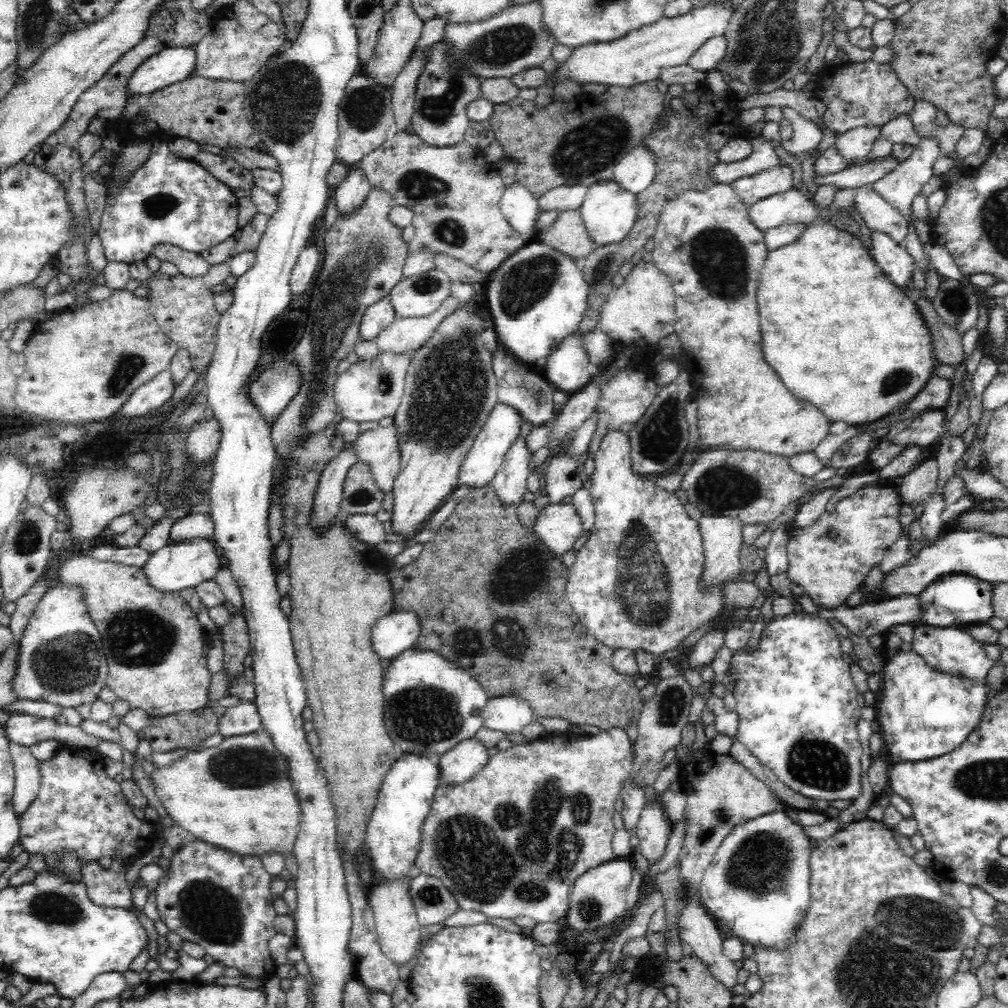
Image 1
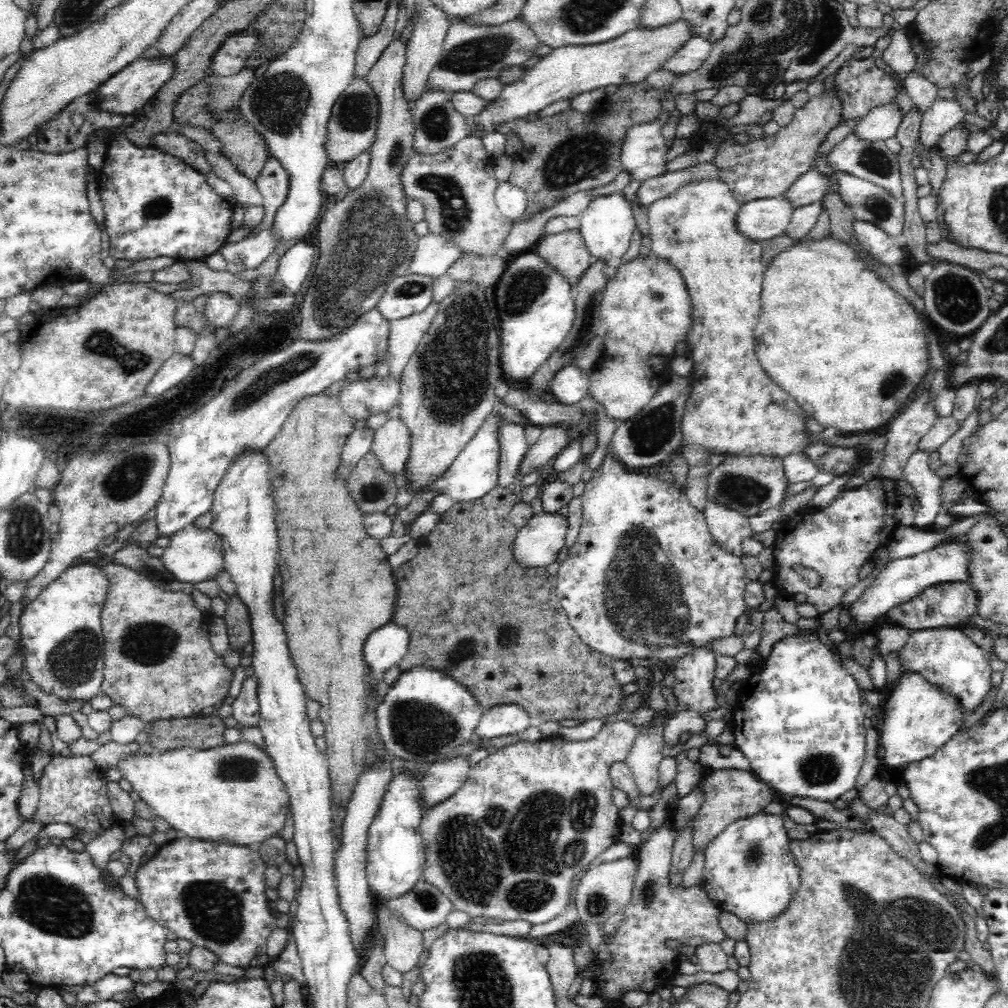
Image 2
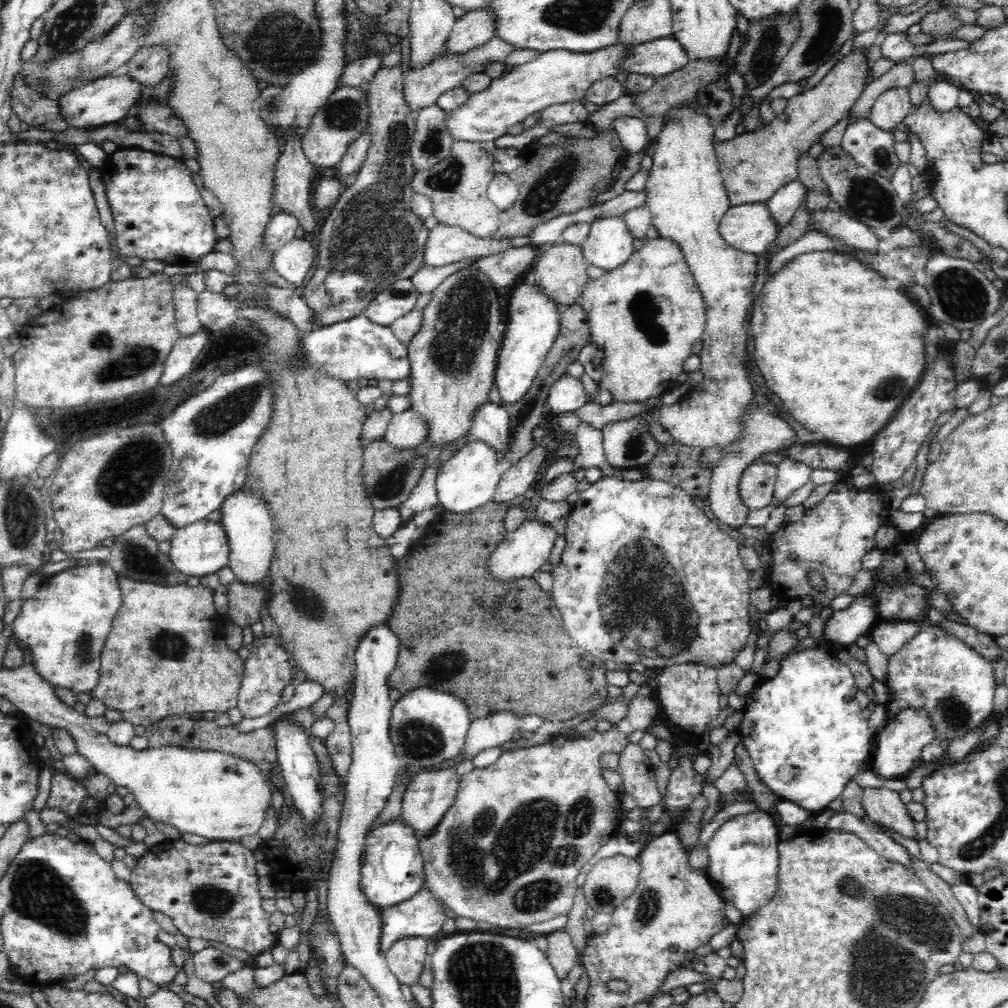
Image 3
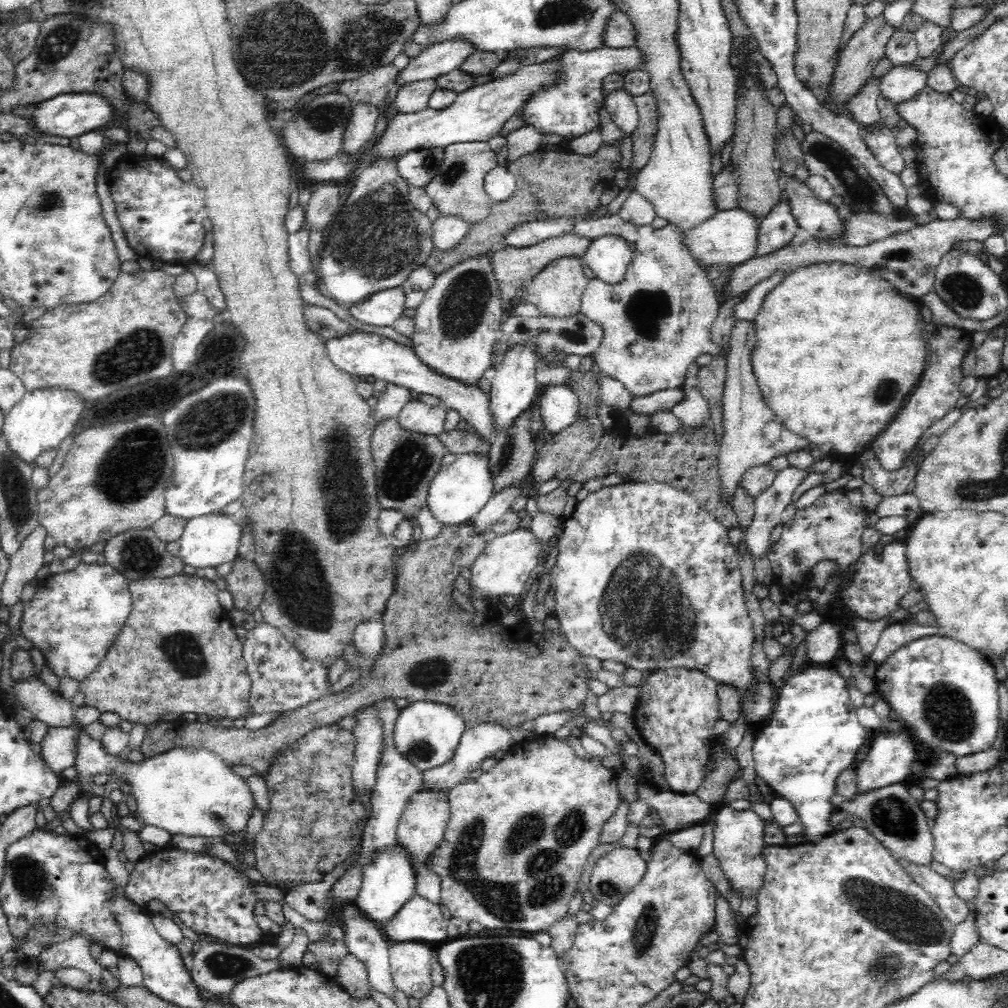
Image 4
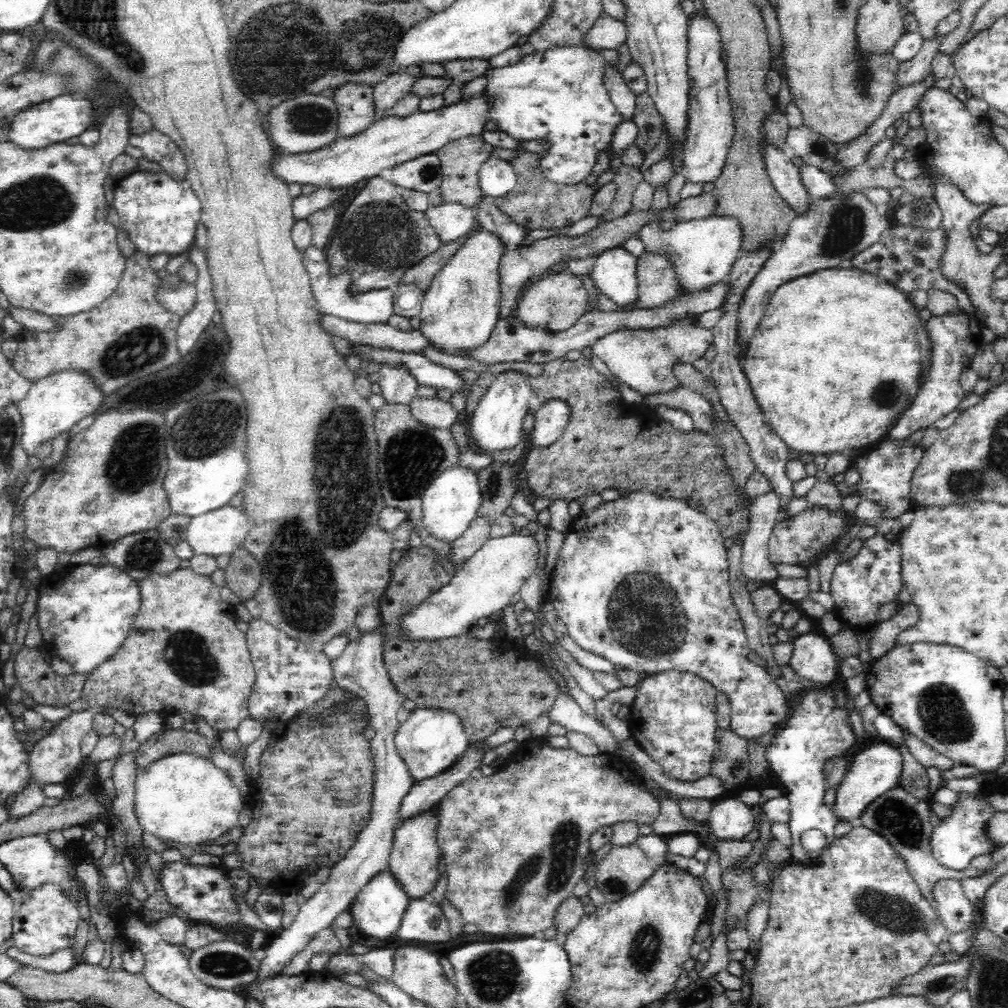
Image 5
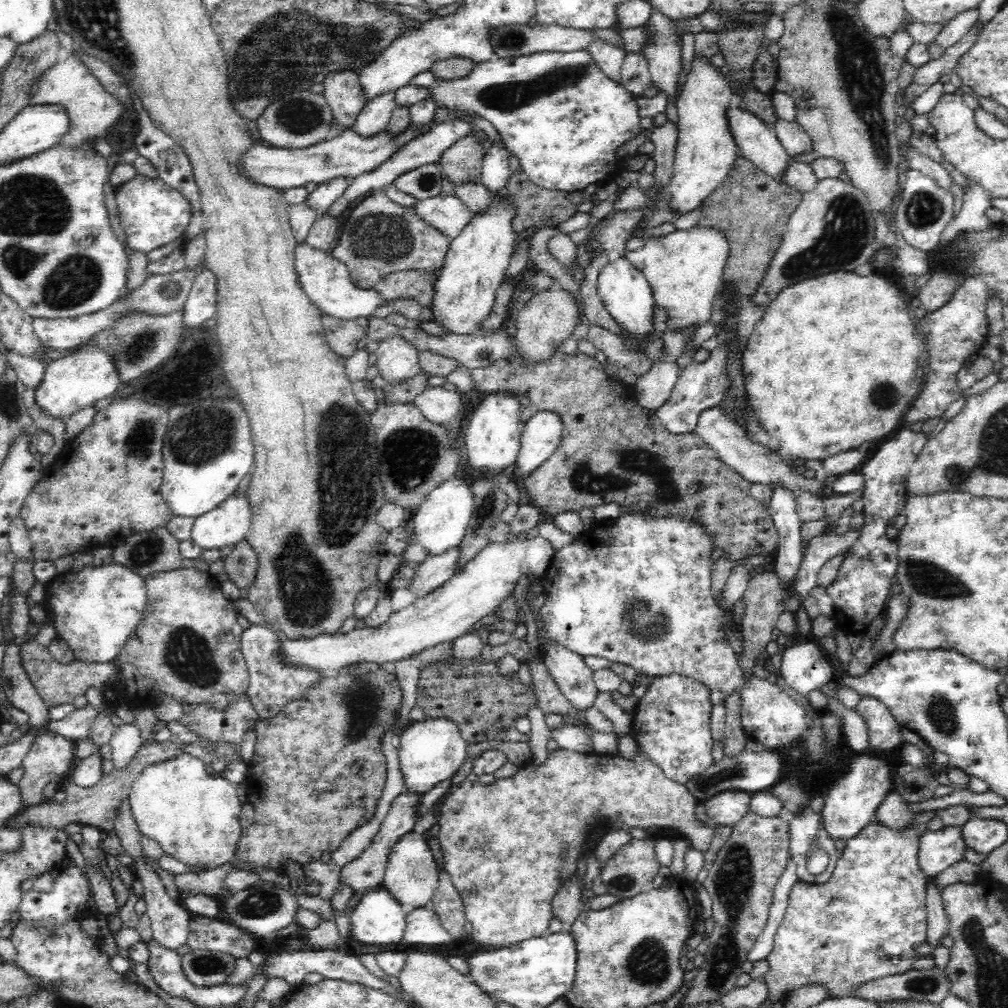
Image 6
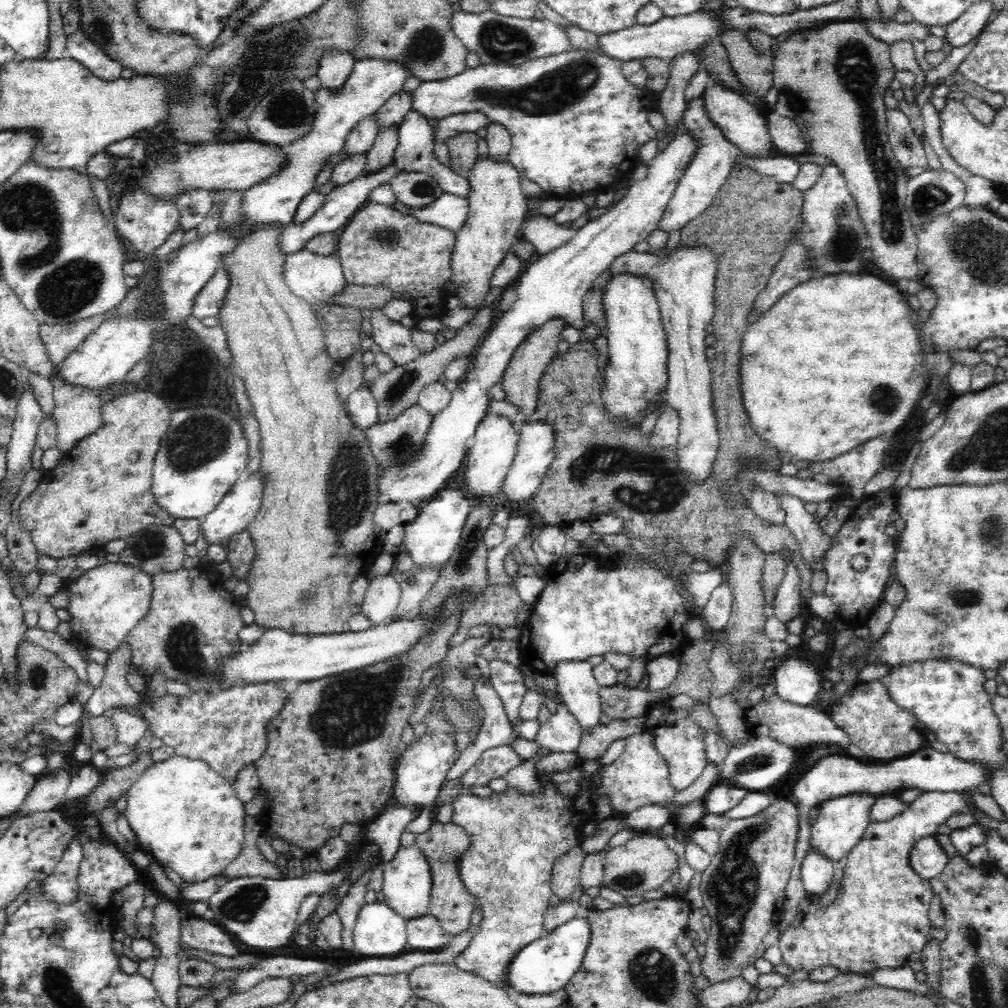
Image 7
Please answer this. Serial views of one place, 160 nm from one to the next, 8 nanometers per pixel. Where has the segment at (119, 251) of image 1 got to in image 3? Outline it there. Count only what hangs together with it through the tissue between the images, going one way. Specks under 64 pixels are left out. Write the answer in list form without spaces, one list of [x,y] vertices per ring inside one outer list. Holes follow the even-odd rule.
[[[126,147],[107,155],[100,171],[114,220],[113,247],[117,254],[187,267],[215,251],[216,216],[208,210],[184,161]]]

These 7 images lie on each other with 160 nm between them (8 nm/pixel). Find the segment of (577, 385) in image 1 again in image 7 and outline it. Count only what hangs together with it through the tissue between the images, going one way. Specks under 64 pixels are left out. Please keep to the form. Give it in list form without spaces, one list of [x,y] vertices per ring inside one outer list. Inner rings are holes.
[[[545,421],[528,422],[528,425],[519,428],[519,442],[510,472],[506,474],[501,485],[502,493],[510,502],[520,502],[526,498],[534,498],[537,489],[543,482],[544,474],[556,455],[554,427]]]

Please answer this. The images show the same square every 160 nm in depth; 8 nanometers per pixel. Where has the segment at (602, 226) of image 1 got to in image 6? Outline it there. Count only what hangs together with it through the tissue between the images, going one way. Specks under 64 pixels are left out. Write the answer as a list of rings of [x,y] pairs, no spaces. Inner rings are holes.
[[[625,255],[611,257],[597,276],[597,291],[613,319],[631,336],[654,334],[652,329],[653,292],[645,274],[632,265]]]

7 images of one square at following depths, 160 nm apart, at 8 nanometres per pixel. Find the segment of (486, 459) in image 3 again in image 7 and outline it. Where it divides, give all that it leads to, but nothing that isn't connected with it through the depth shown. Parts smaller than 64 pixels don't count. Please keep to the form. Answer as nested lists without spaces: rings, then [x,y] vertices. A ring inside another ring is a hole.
[[[440,490],[428,503],[419,507],[417,517],[405,524],[404,548],[409,551],[416,567],[442,567],[452,557],[471,510],[471,503],[460,490]]]

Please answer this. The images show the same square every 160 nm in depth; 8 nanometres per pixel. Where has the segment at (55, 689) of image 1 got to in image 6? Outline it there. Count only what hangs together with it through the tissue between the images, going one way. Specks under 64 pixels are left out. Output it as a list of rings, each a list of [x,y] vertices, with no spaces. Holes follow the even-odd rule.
[[[117,563],[98,566],[98,568],[86,565],[80,572],[67,571],[57,574],[44,586],[45,597],[42,604],[48,614],[47,620],[55,630],[55,638],[66,642],[72,650],[74,661],[85,663],[113,662],[138,626],[147,598],[144,577]]]

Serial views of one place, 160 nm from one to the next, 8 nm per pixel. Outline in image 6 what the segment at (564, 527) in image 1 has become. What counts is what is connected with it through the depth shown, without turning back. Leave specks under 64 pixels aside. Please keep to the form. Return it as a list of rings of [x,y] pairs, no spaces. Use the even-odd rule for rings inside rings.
[[[540,535],[534,538],[527,538],[524,541],[509,539],[504,540],[504,542],[488,542],[480,550],[479,554],[476,554],[476,557],[463,567],[463,570],[456,572],[444,584],[436,587],[432,592],[428,592],[426,596],[417,598],[413,603],[400,611],[393,612],[382,626],[374,629],[372,627],[355,628],[348,634],[340,634],[340,631],[329,635],[321,634],[311,639],[290,639],[283,632],[280,632],[281,656],[283,656],[283,660],[288,665],[301,666],[304,669],[344,671],[346,666],[358,664],[358,662],[368,662],[368,664],[376,668],[383,662],[396,662],[409,658],[412,655],[418,655],[424,649],[440,643],[453,641],[455,638],[469,632],[484,616],[494,612],[502,602],[512,595],[518,580],[520,580],[520,576],[544,576],[552,565],[554,554],[552,545]]]

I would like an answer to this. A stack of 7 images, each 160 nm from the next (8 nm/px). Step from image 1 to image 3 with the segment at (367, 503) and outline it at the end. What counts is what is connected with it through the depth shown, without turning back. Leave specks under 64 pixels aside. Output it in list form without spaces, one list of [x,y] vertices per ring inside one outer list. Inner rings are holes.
[[[382,438],[365,446],[360,475],[362,475],[365,494],[374,510],[397,508],[403,504],[419,482],[421,474],[425,470],[425,464],[425,458],[416,456],[415,450],[395,450]]]

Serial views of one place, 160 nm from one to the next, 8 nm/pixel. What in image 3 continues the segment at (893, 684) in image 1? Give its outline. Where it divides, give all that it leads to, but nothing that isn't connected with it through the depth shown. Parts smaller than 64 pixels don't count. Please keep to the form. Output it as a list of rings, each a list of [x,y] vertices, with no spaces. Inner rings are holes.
[[[903,707],[886,722],[886,726],[874,736],[874,756],[872,757],[872,771],[882,778],[897,778],[908,774],[920,765],[922,748],[936,739],[935,730],[931,724],[931,718],[924,709],[912,709]]]

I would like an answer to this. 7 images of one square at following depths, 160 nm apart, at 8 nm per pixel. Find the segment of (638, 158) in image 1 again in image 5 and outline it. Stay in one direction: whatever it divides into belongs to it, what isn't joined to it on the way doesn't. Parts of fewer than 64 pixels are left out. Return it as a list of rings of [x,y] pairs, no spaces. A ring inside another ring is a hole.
[[[605,64],[604,85],[608,97],[614,103],[616,111],[622,115],[622,120],[632,121],[636,108],[637,95],[630,91],[616,68]]]

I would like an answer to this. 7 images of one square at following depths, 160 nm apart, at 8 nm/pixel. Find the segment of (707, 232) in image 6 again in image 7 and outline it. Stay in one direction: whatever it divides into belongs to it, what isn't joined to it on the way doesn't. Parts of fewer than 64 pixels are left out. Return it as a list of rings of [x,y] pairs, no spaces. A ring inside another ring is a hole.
[[[674,246],[672,250],[628,251],[610,262],[602,273],[632,273],[643,276],[655,292],[662,324],[667,338],[667,390],[666,408],[677,410],[680,420],[680,436],[678,436],[676,453],[678,454],[678,467],[688,475],[688,479],[700,482],[711,474],[720,448],[719,428],[712,406],[711,370],[706,361],[705,343],[706,326],[713,319],[715,313],[715,272],[717,270],[717,257],[709,246]]]

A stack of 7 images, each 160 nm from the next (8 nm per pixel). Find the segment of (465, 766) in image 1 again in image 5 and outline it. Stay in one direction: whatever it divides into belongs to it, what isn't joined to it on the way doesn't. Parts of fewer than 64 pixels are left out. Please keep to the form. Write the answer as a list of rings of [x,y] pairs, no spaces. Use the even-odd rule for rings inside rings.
[[[435,808],[420,812],[418,816],[406,818],[397,826],[394,833],[392,852],[389,854],[389,872],[396,877],[403,892],[410,899],[422,898],[436,886],[438,880],[438,860],[441,850],[437,843],[439,817]]]

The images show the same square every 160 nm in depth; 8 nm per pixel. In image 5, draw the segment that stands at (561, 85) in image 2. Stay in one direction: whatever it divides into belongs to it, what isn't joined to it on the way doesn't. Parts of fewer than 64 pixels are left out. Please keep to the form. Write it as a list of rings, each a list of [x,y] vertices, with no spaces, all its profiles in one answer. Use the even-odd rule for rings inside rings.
[[[480,94],[461,98],[458,102],[444,105],[438,110],[418,110],[408,116],[384,117],[374,121],[365,131],[353,137],[342,137],[328,146],[308,151],[304,154],[276,156],[272,158],[273,174],[287,184],[312,184],[319,189],[338,190],[386,174],[396,165],[434,153],[449,142],[469,136],[480,136],[486,131],[486,123],[491,120],[491,104]]]

